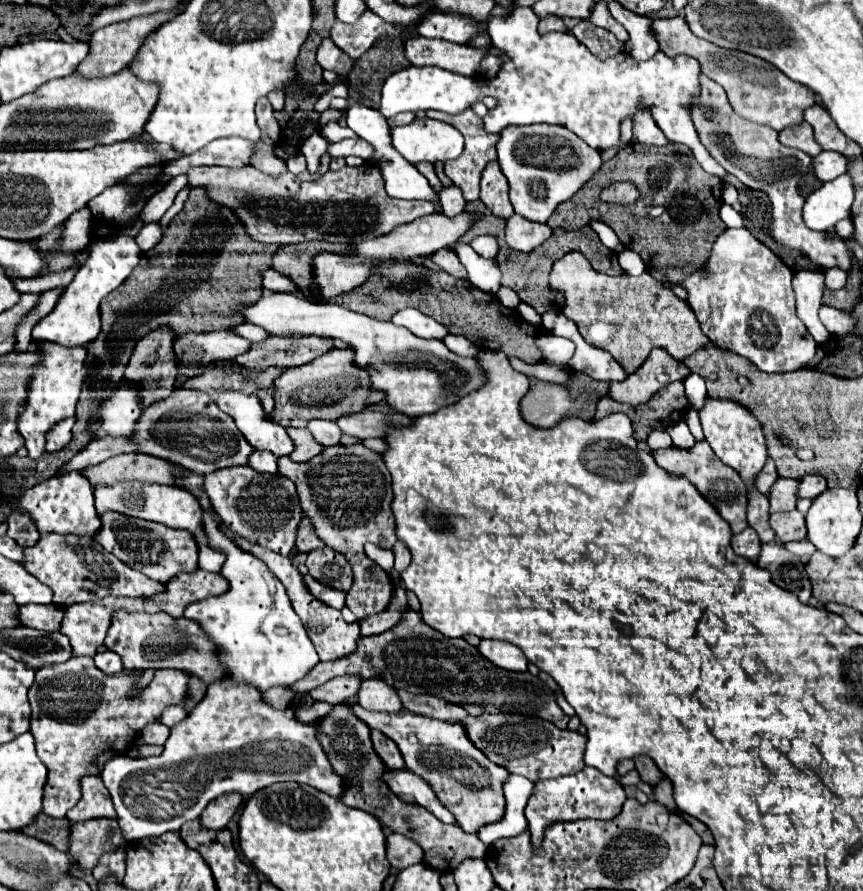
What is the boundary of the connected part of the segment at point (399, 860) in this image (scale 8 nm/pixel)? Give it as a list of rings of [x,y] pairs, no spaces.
[[[390,834],[388,836],[388,860],[394,868],[408,868],[412,864],[420,864],[424,862],[424,850],[410,838],[402,836],[402,834]]]

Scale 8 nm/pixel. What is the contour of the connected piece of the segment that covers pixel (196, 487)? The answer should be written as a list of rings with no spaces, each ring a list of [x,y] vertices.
[[[134,452],[134,454],[120,454],[120,456],[104,460],[104,464],[86,468],[82,474],[88,476],[90,484],[98,484],[98,482],[114,484],[114,482],[134,482],[136,480],[136,482],[156,482],[156,484],[168,484],[168,486],[186,488],[188,492],[192,492],[194,496],[200,498],[200,504],[202,504],[204,510],[212,508],[210,498],[206,496],[206,492],[202,488],[204,486],[204,476],[202,474],[196,474],[192,470],[184,470],[178,464],[172,464],[168,460],[160,460],[160,458],[154,458],[154,456],[148,456],[148,454],[138,454],[138,452]]]

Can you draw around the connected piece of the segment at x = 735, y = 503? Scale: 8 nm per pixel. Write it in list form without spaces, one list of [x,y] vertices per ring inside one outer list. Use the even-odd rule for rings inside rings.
[[[706,440],[696,442],[692,450],[682,450],[682,448],[664,448],[664,450],[654,450],[652,452],[656,464],[664,468],[672,476],[684,476],[690,480],[696,490],[718,510],[718,514],[730,524],[732,532],[738,534],[746,528],[746,484],[740,480],[740,474],[732,468],[728,468],[706,444]]]

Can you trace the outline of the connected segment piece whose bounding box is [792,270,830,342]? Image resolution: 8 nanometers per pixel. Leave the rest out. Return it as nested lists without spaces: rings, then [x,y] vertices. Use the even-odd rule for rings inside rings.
[[[800,270],[794,274],[792,280],[794,292],[796,292],[796,310],[808,332],[816,342],[826,340],[828,330],[824,324],[820,324],[818,318],[818,308],[822,300],[822,288],[824,288],[824,274],[822,272],[810,272],[810,270]]]

